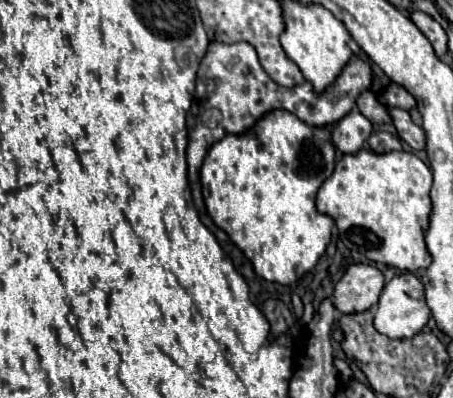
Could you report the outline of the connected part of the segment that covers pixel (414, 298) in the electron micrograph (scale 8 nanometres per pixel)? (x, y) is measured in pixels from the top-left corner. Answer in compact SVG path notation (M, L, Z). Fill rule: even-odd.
M403 272L403 274L395 276L391 282L387 282L383 288L383 294L381 294L377 310L375 310L375 330L393 340L413 338L417 332L423 330L429 316L431 316L431 310L425 302L423 282L415 274ZM419 290L421 290L421 294L419 294Z

